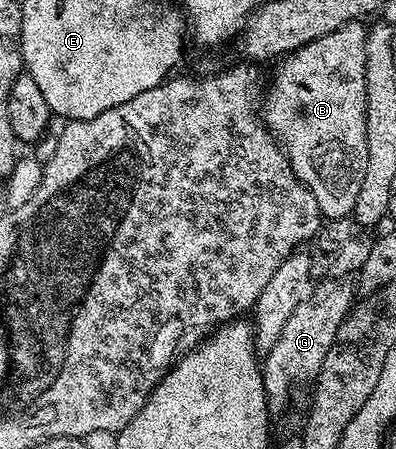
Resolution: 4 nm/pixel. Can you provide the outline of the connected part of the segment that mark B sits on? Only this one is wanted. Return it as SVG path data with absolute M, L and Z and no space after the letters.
M352 21L337 31L323 36L314 42L307 43L293 53L287 54L276 63L277 71L273 79L268 79L267 93L263 98L263 121L270 134L281 143L281 149L289 156L289 163L295 176L305 186L309 187L311 196L319 204L322 215L326 219L348 218L355 208L355 199L359 196L359 187L363 185L363 172L367 169L367 116L365 115L365 69L367 68L367 52L365 51L365 36L367 30L360 21Z

